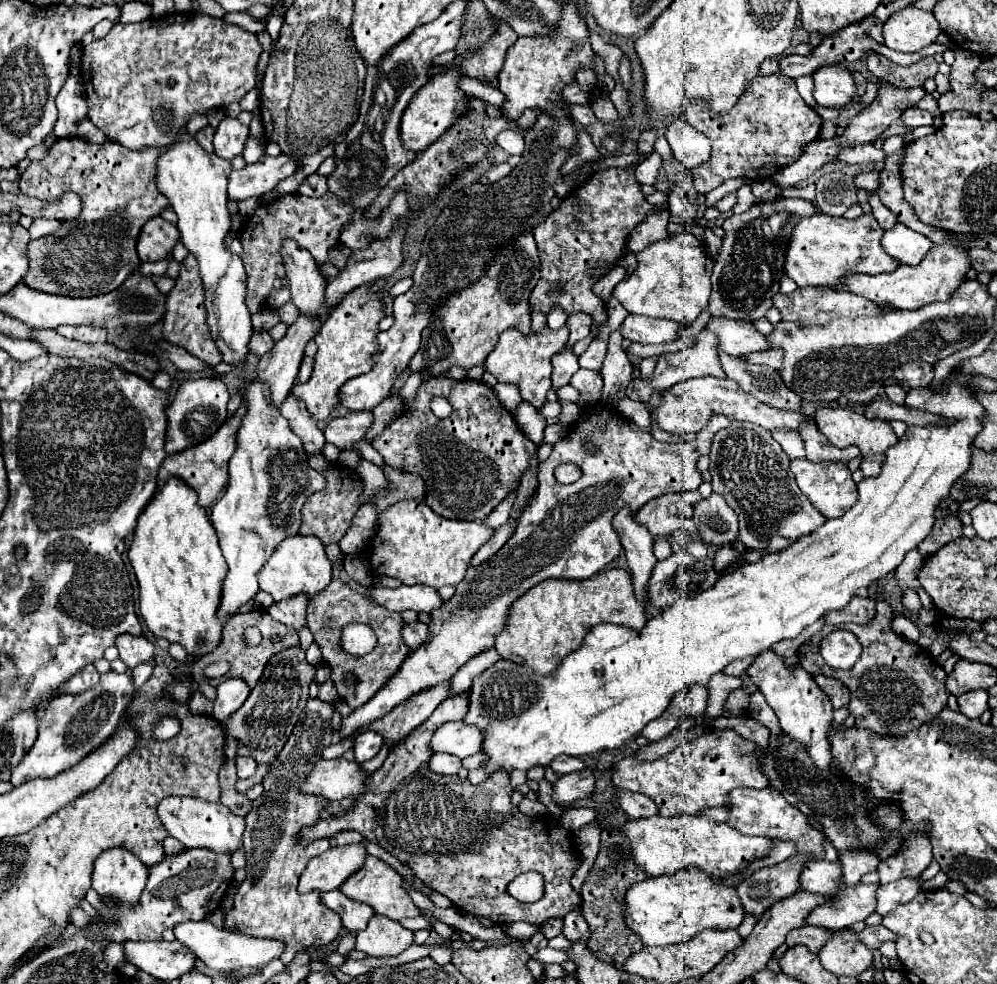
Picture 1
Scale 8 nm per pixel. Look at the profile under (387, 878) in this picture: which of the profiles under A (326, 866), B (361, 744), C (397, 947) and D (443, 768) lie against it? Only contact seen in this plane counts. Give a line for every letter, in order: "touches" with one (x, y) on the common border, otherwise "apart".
A: touches (354, 871)
B: apart
C: touches (387, 917)
D: apart

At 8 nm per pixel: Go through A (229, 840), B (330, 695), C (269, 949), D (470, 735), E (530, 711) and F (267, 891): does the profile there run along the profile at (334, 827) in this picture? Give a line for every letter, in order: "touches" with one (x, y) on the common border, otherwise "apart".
A: apart
B: apart
C: apart
D: touches (435, 729)
E: touches (466, 706)
F: touches (314, 840)

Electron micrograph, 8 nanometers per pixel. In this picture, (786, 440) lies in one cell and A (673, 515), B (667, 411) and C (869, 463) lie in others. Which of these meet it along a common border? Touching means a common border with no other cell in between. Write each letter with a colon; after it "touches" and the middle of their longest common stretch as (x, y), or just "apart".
A: apart
B: touches (783, 428)
C: apart

